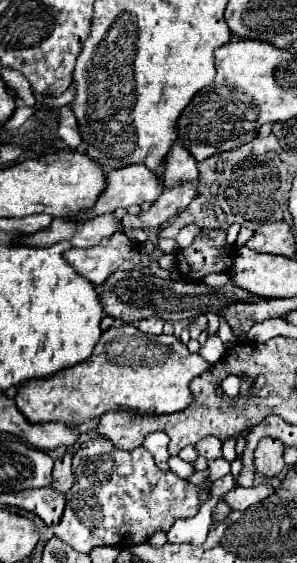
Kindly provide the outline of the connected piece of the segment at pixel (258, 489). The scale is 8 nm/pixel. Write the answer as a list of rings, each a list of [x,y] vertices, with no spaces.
[[[255,484],[251,488],[243,488],[243,486],[237,486],[233,490],[229,490],[227,494],[223,494],[221,500],[225,500],[229,504],[229,508],[233,510],[245,510],[253,504],[257,504],[259,500],[267,498],[269,494],[273,494],[275,488],[271,484]]]

